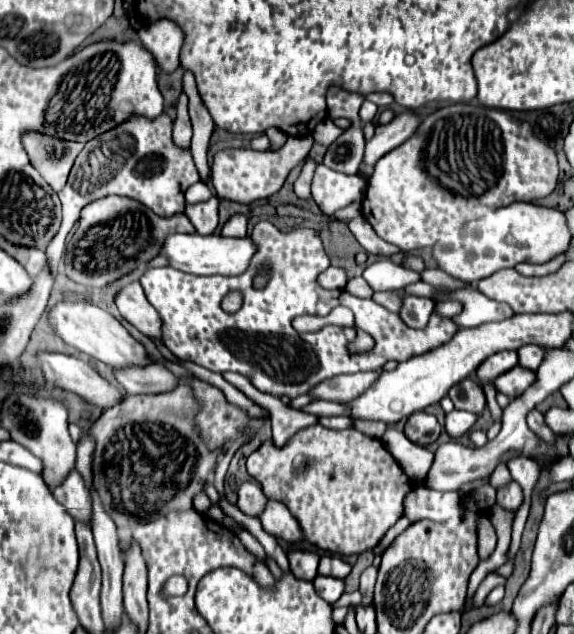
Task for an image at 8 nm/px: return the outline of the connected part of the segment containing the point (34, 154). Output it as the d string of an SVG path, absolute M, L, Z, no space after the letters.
M24 132L22 146L28 152L30 164L42 174L54 192L60 192L66 186L70 168L84 148L78 142L66 142L40 132Z

